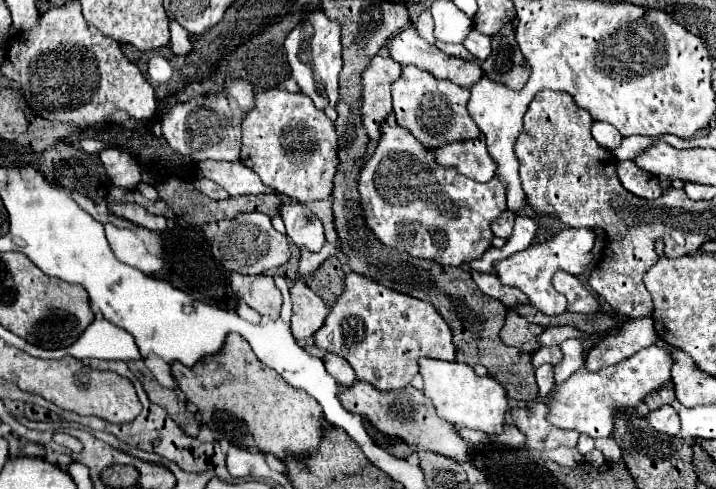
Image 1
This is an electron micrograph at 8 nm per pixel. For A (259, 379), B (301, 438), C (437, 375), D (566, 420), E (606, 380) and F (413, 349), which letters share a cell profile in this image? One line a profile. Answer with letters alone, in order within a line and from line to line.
A B
C
D E
F

